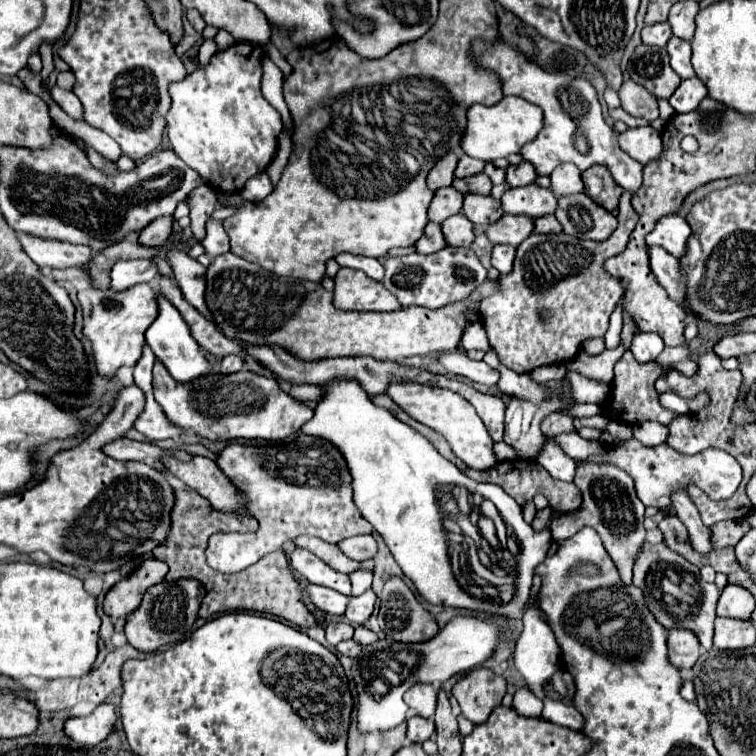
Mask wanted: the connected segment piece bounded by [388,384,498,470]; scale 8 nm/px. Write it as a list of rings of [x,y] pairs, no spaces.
[[[392,384],[388,388],[388,396],[402,408],[406,410],[412,418],[416,418],[418,422],[430,426],[432,430],[440,432],[446,442],[450,444],[452,452],[466,462],[470,468],[476,470],[486,470],[488,466],[494,466],[496,454],[492,450],[494,442],[488,436],[486,426],[482,424],[482,420],[478,418],[474,406],[470,406],[470,402],[462,396],[458,396],[452,390],[444,390],[438,386],[426,386],[426,384]]]

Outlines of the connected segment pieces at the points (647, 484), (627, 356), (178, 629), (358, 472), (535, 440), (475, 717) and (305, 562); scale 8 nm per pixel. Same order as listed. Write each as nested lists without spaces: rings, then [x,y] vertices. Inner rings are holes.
[[[636,438],[626,440],[622,446],[610,448],[606,456],[592,456],[588,462],[610,462],[622,470],[626,470],[636,484],[638,498],[644,502],[644,506],[656,506],[660,510],[670,506],[670,494],[676,488],[688,488],[690,482],[700,486],[712,500],[726,500],[734,494],[742,480],[742,468],[738,466],[738,460],[724,450],[702,450],[694,456],[682,456],[680,452],[672,450],[668,444],[658,446],[644,446]]]
[[[624,352],[624,356],[616,362],[614,366],[614,382],[612,382],[612,392],[608,398],[608,406],[606,412],[612,420],[618,422],[628,422],[628,424],[636,424],[636,422],[660,422],[660,424],[668,424],[670,420],[676,418],[674,412],[666,410],[660,406],[658,402],[658,392],[654,388],[656,378],[662,374],[662,368],[656,362],[646,362],[640,364],[634,360],[634,356],[630,352]]]
[[[184,578],[178,582],[160,582],[152,586],[144,594],[140,608],[128,616],[124,628],[128,644],[132,644],[140,652],[156,652],[166,644],[184,640],[190,634],[194,620],[198,618],[200,602],[202,602],[202,584],[198,580]]]
[[[334,378],[334,382],[326,382],[322,386],[322,396],[314,410],[314,418],[302,426],[301,431],[310,436],[318,436],[338,446],[342,452],[348,470],[352,474],[354,488],[354,504],[360,514],[374,526],[374,530],[384,538],[392,556],[400,564],[402,572],[416,584],[418,592],[432,604],[468,608],[478,612],[502,614],[506,618],[518,618],[524,610],[524,604],[530,594],[530,584],[534,576],[534,568],[544,560],[550,548],[550,530],[534,532],[530,524],[522,518],[522,508],[510,494],[506,494],[500,486],[474,482],[466,474],[462,474],[450,460],[436,454],[434,446],[422,434],[412,430],[410,426],[398,422],[386,408],[374,406],[372,398],[360,390],[360,386],[350,380]],[[438,484],[454,484],[464,486],[472,494],[482,494],[492,500],[518,540],[520,554],[516,556],[516,594],[510,602],[500,600],[482,600],[470,596],[460,588],[458,580],[452,574],[446,532],[442,526],[442,516],[436,504],[436,486]]]
[[[558,382],[546,384],[552,396],[542,404],[532,404],[520,398],[512,398],[506,408],[506,432],[504,442],[512,444],[518,450],[520,458],[536,458],[544,436],[540,432],[540,422],[544,416],[560,408],[558,398],[554,396],[558,392]]]
[[[474,668],[470,674],[466,674],[454,688],[452,688],[452,696],[458,700],[460,708],[462,708],[462,716],[468,718],[474,724],[482,724],[488,720],[492,708],[496,708],[502,698],[506,694],[506,680],[498,674],[494,674],[488,668]]]
[[[296,548],[290,556],[290,564],[296,572],[300,572],[308,582],[332,588],[340,594],[350,594],[350,578],[348,574],[340,574],[330,568],[324,560],[320,560],[314,552],[306,548]]]

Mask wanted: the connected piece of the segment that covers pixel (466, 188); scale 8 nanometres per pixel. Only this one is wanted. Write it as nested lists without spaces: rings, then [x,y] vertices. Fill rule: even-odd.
[[[476,174],[472,178],[456,178],[452,182],[452,186],[460,194],[482,194],[482,196],[488,196],[490,190],[492,190],[492,182],[490,182],[490,178],[486,178],[486,174]]]

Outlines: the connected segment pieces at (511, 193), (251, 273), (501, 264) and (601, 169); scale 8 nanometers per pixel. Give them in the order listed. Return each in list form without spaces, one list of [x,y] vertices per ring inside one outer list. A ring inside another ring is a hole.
[[[536,184],[508,188],[502,194],[502,208],[508,214],[526,214],[532,218],[554,214],[556,198],[550,188],[540,188]]]
[[[224,254],[214,258],[206,272],[206,304],[214,314],[216,324],[222,334],[228,338],[238,338],[250,344],[280,344],[290,350],[294,356],[302,360],[322,360],[336,356],[372,356],[380,360],[400,362],[408,356],[424,356],[436,354],[440,350],[456,350],[460,346],[460,338],[464,328],[472,324],[468,318],[468,308],[478,306],[482,298],[494,294],[500,288],[496,280],[486,280],[470,298],[464,302],[454,302],[454,306],[444,306],[442,310],[422,310],[420,306],[398,308],[394,312],[342,312],[332,304],[332,292],[324,290],[318,282],[302,280],[302,278],[286,278],[276,276],[256,264],[250,264],[234,254]]]
[[[498,244],[494,246],[492,252],[492,266],[502,274],[510,274],[512,264],[514,264],[514,256],[516,256],[516,248],[514,246],[506,246],[506,244]]]
[[[592,166],[582,172],[584,180],[584,194],[590,196],[596,204],[604,206],[606,210],[616,210],[622,188],[614,182],[610,170],[606,166]]]

